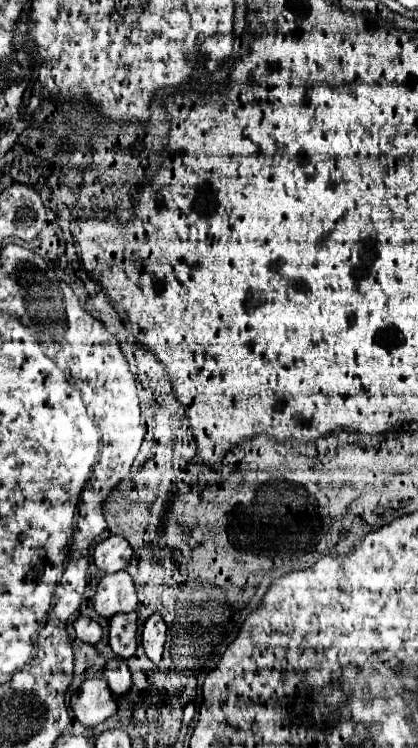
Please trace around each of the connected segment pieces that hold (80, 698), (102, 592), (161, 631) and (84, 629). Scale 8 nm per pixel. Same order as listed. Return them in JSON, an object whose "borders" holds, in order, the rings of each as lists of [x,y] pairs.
{"borders":[[[[104,678],[82,682],[70,704],[76,720],[84,726],[98,726],[118,712],[118,702],[114,700]]],[[[124,570],[106,574],[94,596],[94,610],[104,616],[112,618],[118,612],[132,612],[138,606],[138,596],[136,596],[136,586],[132,582],[132,576]]],[[[154,612],[146,622],[144,622],[144,630],[142,630],[142,646],[146,650],[146,656],[158,664],[164,652],[164,644],[166,644],[166,622],[162,620],[162,616],[158,612]]],[[[78,616],[74,622],[74,628],[76,628],[76,636],[82,642],[90,642],[90,644],[100,642],[100,638],[104,634],[104,628],[90,616]]]]}

